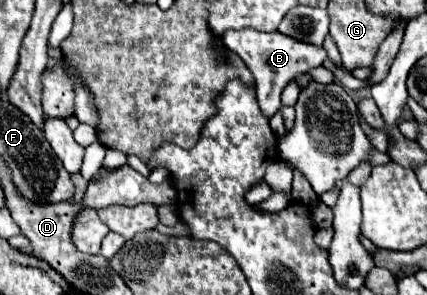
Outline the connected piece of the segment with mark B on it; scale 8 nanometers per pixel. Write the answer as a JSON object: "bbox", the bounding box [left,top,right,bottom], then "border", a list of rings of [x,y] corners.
{"bbox":[221,27,327,117],"border":[[[249,27],[227,29],[221,35],[221,39],[223,39],[223,45],[231,53],[239,55],[241,61],[247,65],[247,69],[253,73],[255,85],[257,85],[257,99],[259,99],[259,105],[267,117],[273,117],[279,111],[281,91],[289,81],[293,81],[301,73],[307,73],[309,69],[323,65],[323,61],[327,59],[327,53],[323,47],[313,47],[309,43],[295,41],[295,39],[291,39],[279,31],[263,33],[263,31],[255,31]]]}

